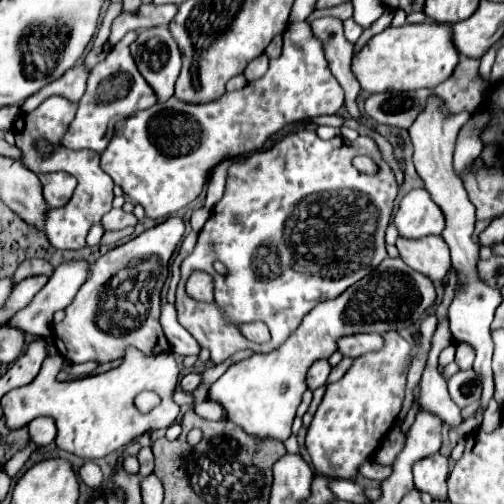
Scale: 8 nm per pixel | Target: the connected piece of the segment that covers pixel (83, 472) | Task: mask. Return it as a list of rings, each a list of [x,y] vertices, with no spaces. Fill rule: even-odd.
[[[86,461],[86,463],[80,467],[78,477],[80,477],[82,483],[86,483],[86,485],[92,487],[92,489],[100,487],[100,485],[102,485],[102,479],[104,479],[100,467],[98,467],[94,461]]]

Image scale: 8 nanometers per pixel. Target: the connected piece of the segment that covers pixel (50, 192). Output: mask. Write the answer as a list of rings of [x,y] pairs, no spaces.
[[[62,171],[40,175],[40,181],[44,185],[44,201],[48,203],[48,207],[66,205],[76,189],[76,179]]]

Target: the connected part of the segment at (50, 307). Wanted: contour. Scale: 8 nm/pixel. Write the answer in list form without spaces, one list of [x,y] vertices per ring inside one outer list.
[[[78,259],[78,261],[68,261],[68,263],[62,263],[54,275],[48,279],[48,283],[44,285],[44,289],[32,299],[32,303],[28,307],[24,307],[22,311],[18,311],[8,323],[14,327],[20,327],[24,333],[30,333],[30,335],[40,335],[40,337],[52,337],[52,315],[60,309],[66,309],[70,305],[70,301],[76,297],[78,289],[84,285],[84,281],[88,279],[90,275],[90,261],[86,259]]]

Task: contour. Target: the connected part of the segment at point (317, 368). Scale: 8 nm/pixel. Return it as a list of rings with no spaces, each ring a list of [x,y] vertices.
[[[326,359],[316,361],[316,363],[310,367],[310,371],[308,371],[308,379],[306,379],[308,389],[312,389],[312,391],[314,391],[314,389],[318,389],[318,387],[326,385],[330,371],[332,371],[332,367],[330,367],[330,363],[328,363]]]

